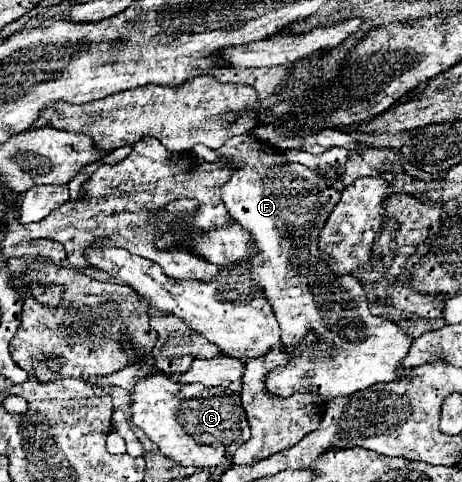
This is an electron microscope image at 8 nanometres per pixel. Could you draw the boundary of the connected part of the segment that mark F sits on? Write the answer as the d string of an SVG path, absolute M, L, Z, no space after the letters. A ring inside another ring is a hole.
M238 135L226 141L218 155L234 163L234 173L221 188L221 198L228 213L234 215L234 219L254 237L258 255L250 259L248 269L254 281L262 285L264 295L278 319L284 349L292 355L290 365L276 367L266 375L268 393L274 397L316 393L328 403L334 397L352 395L354 391L370 385L404 377L406 373L400 373L398 367L410 349L412 337L404 335L396 323L371 315L364 287L358 283L358 279L352 275L334 275L318 251L318 235L342 195L340 181L344 177L344 169L338 169L338 179L322 179L322 175L316 171L288 161L278 149L262 143L254 135ZM346 315L350 315L350 321L344 319ZM308 335L314 335L314 343L306 347L304 339Z

